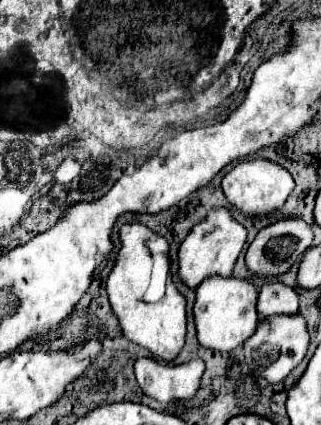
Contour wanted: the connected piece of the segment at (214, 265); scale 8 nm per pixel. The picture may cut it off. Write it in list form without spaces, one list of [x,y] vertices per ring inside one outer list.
[[[212,208],[204,220],[194,224],[192,232],[184,238],[178,250],[178,266],[180,266],[180,278],[190,286],[196,288],[204,278],[210,276],[230,276],[234,262],[246,242],[246,228],[240,224],[228,208]]]

